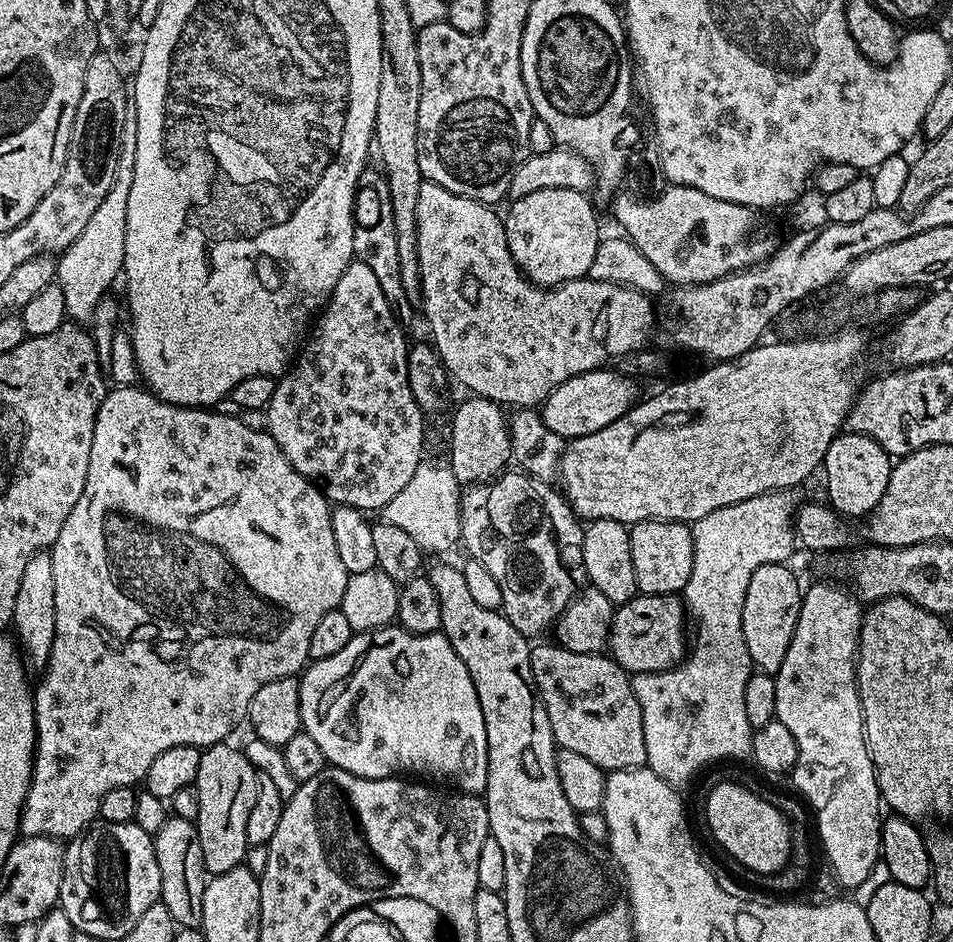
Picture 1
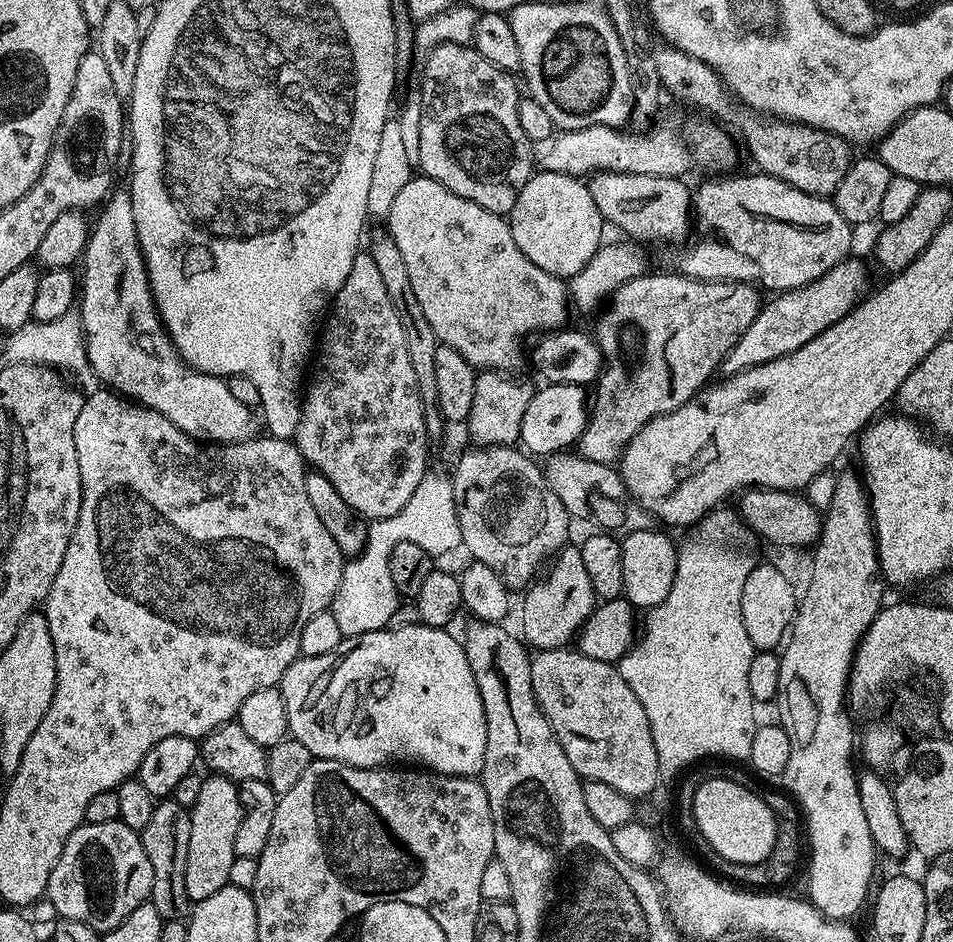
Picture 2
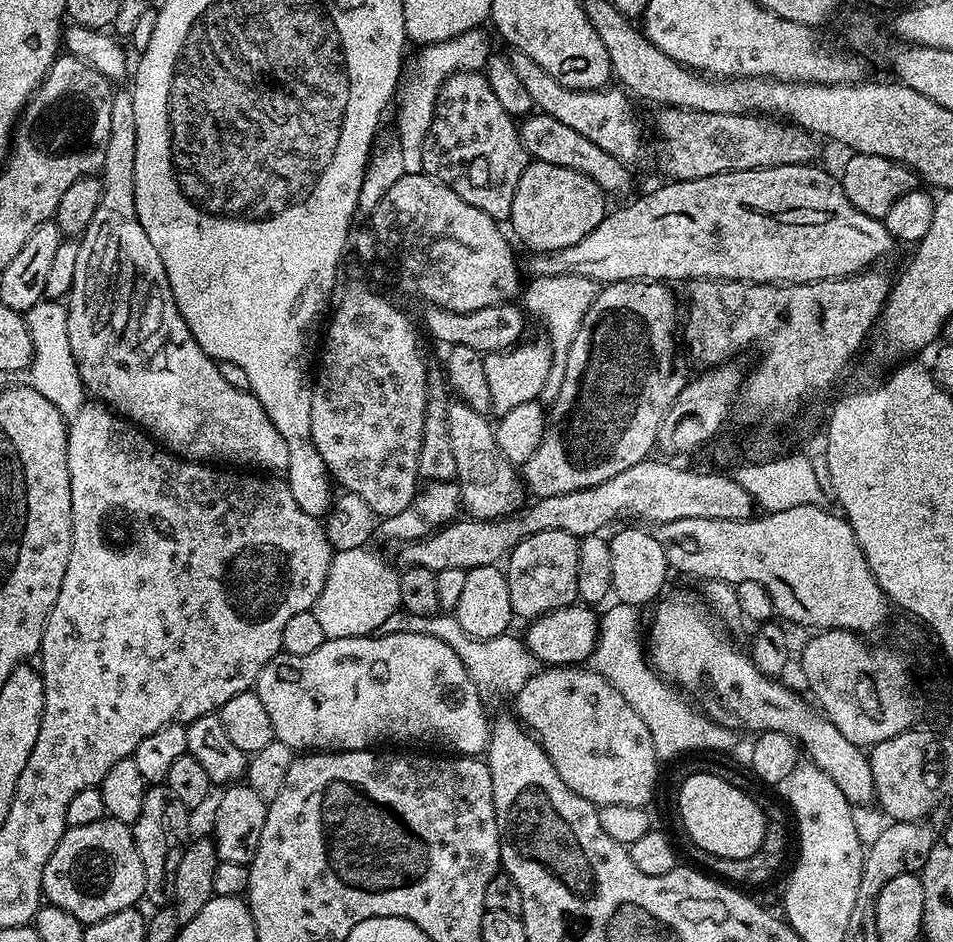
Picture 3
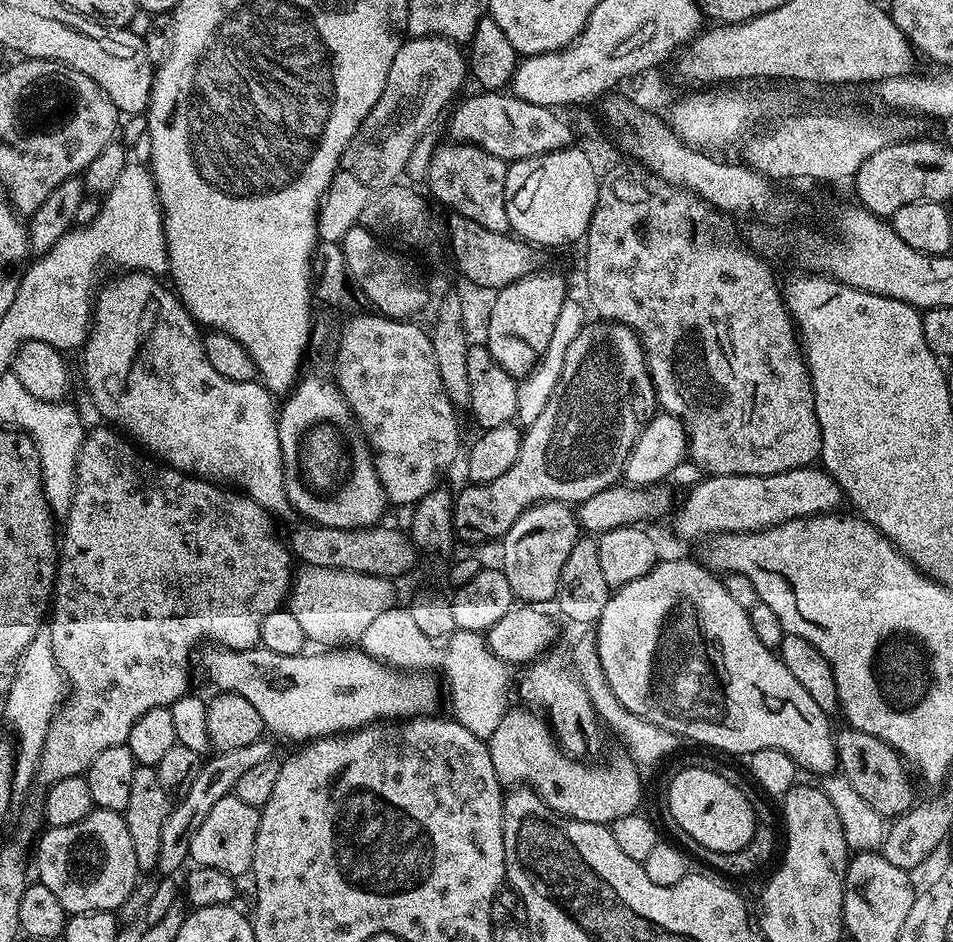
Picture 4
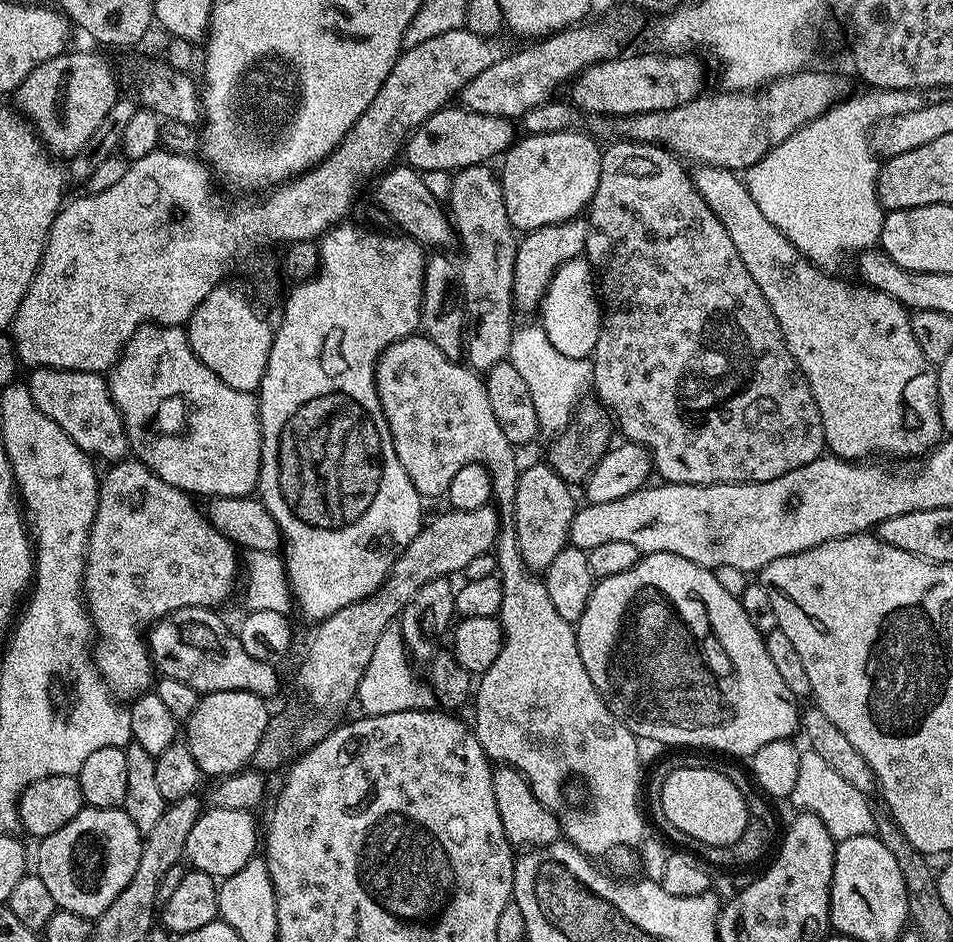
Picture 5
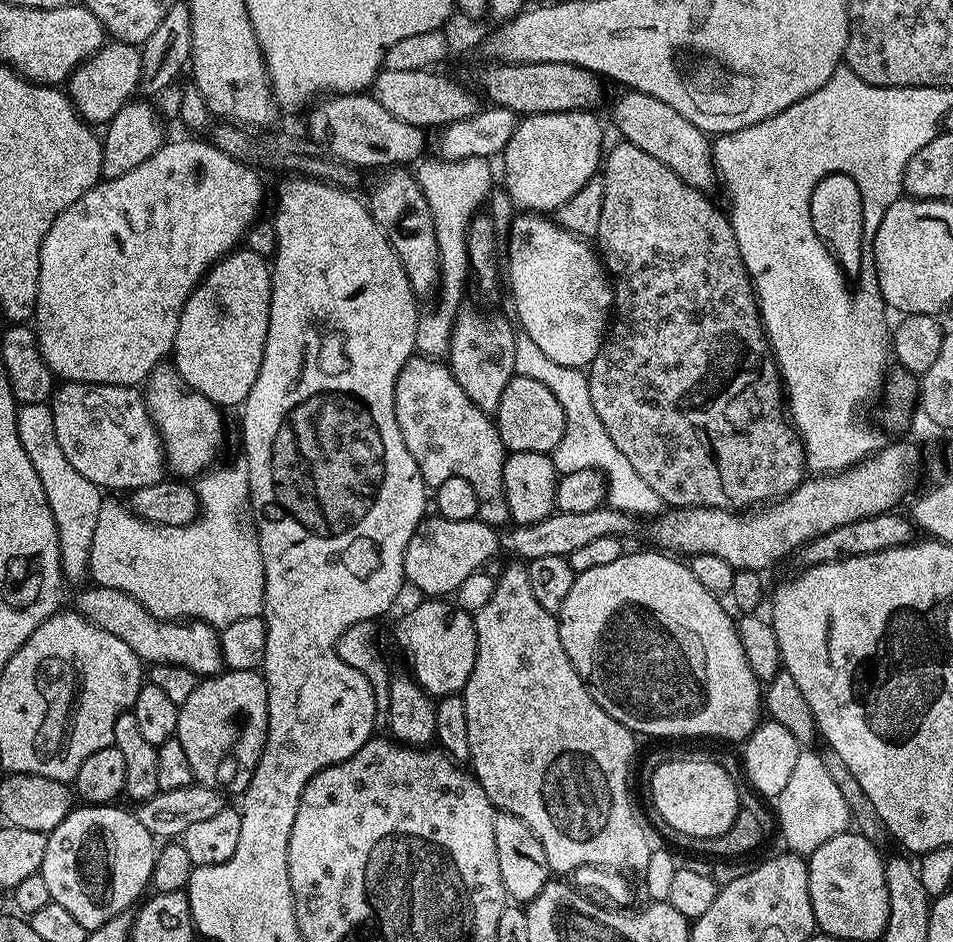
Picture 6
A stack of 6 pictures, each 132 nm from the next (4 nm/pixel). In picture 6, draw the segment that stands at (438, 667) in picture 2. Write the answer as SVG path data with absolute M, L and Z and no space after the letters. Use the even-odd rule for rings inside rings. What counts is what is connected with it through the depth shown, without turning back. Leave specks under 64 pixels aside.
M88 586L85 592L78 593L74 608L91 624L106 630L106 634L122 638L122 642L126 642L126 646L130 646L130 650L134 650L145 665L182 666L197 678L219 676L225 671L220 633L205 620L159 620L151 616L137 600L130 598L130 594L99 586Z

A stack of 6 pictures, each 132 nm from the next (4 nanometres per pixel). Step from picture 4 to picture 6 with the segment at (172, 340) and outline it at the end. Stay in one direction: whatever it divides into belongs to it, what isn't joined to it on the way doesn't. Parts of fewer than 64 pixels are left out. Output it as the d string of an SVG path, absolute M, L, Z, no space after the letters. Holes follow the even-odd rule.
M161 362L157 364L146 381L146 389L143 393L145 404L148 406L148 413L152 416L152 421L156 423L157 430L160 431L160 438L164 441L164 459L166 468L173 477L176 478L196 478L200 473L208 471L213 467L216 455L220 452L220 447L224 444L224 420L220 417L221 409L214 402L210 402L202 394L193 392L187 384L181 380L180 375L171 363Z

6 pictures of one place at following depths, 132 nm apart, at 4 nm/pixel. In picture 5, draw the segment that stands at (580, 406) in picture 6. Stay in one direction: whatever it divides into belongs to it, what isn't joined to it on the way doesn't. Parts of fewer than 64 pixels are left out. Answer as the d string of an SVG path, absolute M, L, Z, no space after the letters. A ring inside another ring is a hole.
M532 322L529 328L517 327L513 331L507 359L515 362L518 374L522 374L522 378L530 390L530 402L534 404L534 414L538 416L540 432L555 434L563 431L571 420L573 412L576 411L577 404L581 403L582 397L585 395L583 392L592 388L591 363L582 360L565 360L562 354L558 354L558 350L554 350L554 342L550 342L550 338L546 338L543 328L536 322Z

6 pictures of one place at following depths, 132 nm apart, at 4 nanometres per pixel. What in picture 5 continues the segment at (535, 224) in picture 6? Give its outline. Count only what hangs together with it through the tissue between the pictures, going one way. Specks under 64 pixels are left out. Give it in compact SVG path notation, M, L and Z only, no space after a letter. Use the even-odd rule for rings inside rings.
M587 259L568 260L554 274L550 286L540 299L538 323L546 338L554 342L554 350L558 350L558 354L562 354L565 360L587 361L591 357L596 349L602 323L602 301Z

